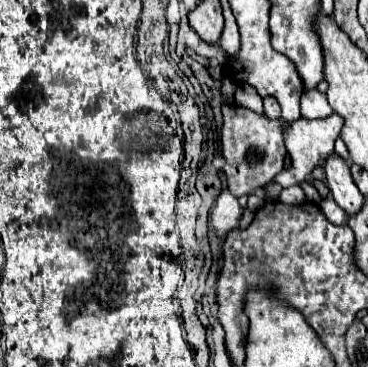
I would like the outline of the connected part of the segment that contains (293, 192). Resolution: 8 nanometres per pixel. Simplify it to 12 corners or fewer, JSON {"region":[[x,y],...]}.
{"region":[[301,186],[283,188],[279,200],[285,204],[305,202]]}

